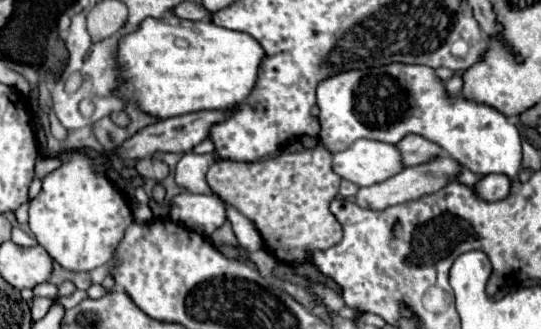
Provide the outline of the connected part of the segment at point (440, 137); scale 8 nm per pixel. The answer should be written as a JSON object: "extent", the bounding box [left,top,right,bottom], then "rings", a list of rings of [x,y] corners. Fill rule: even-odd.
{"extent":[317,63,521,177],"rings":[[[389,63],[389,65],[381,65],[381,67],[369,67],[369,69],[351,69],[351,71],[343,71],[343,73],[337,73],[333,77],[327,77],[323,79],[319,85],[317,85],[317,107],[319,107],[319,141],[323,143],[323,147],[331,153],[339,153],[343,149],[347,149],[351,143],[355,143],[357,139],[375,139],[375,141],[383,141],[383,143],[391,143],[391,145],[397,145],[405,135],[421,135],[437,145],[443,147],[443,151],[449,155],[449,157],[457,157],[457,161],[461,161],[461,165],[465,165],[467,169],[471,169],[473,173],[481,173],[481,175],[489,175],[489,173],[505,173],[509,177],[515,177],[521,169],[521,137],[519,137],[519,131],[515,125],[509,123],[509,119],[499,113],[497,109],[493,109],[491,105],[485,105],[485,103],[477,103],[477,101],[469,101],[465,97],[451,97],[447,95],[447,87],[445,83],[435,75],[435,69],[427,67],[427,65],[405,65],[405,63]]]}

